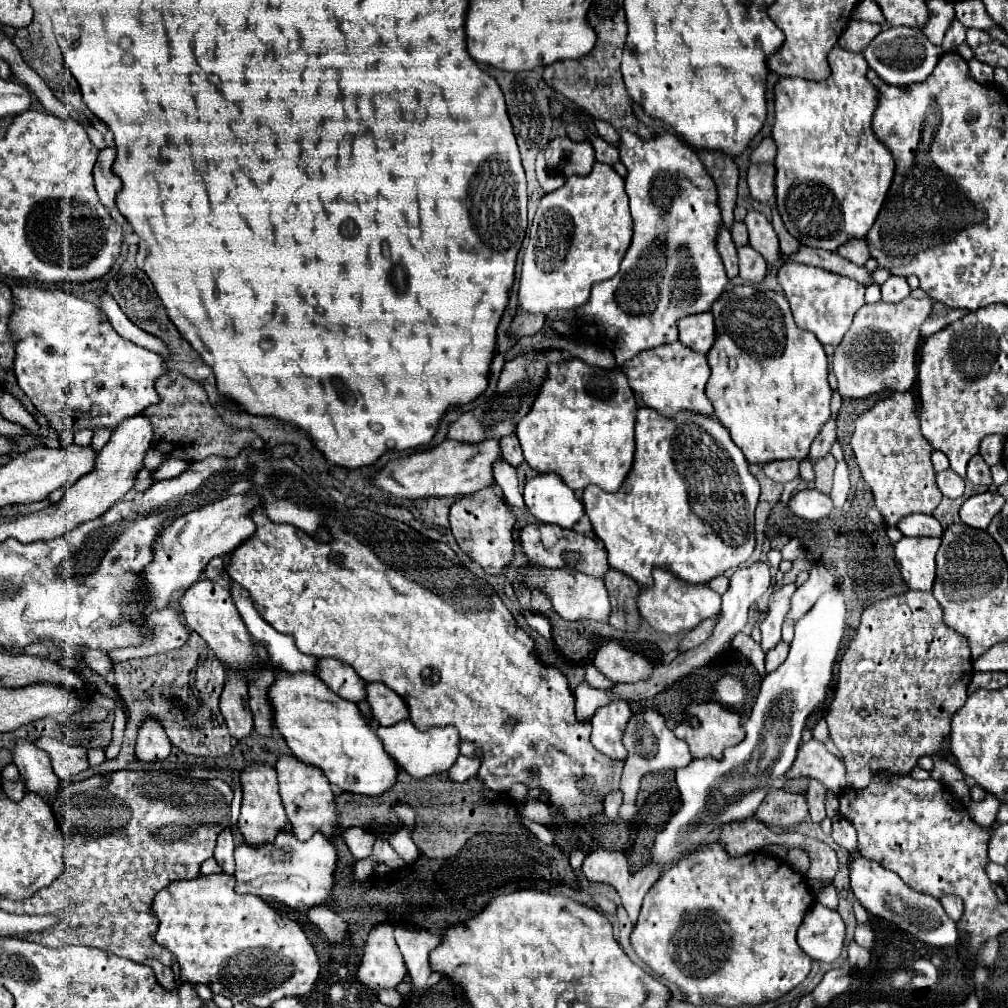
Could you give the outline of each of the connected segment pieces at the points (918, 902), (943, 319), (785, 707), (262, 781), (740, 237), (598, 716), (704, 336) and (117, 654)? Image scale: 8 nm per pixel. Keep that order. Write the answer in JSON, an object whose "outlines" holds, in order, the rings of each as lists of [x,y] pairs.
{"outlines":[[[[854,851],[854,857],[850,853],[850,859],[848,859],[848,875],[850,875],[852,893],[870,915],[886,919],[898,925],[900,929],[908,929],[908,933],[912,933],[920,941],[934,947],[946,947],[956,943],[958,939],[956,923],[944,913],[940,901],[924,893],[912,891],[894,871],[888,871],[878,861],[866,859],[858,851]]],[[[934,303],[934,309],[932,309],[932,315],[928,315],[928,319],[922,323],[920,327],[920,337],[922,339],[928,339],[930,335],[934,335],[936,331],[948,327],[950,323],[962,319],[964,315],[968,315],[970,311],[968,309],[948,309],[944,307],[942,303]]],[[[826,591],[796,623],[796,633],[786,661],[764,677],[752,713],[744,723],[744,741],[724,751],[722,761],[694,759],[688,767],[675,771],[682,807],[658,833],[652,849],[652,857],[662,863],[662,871],[676,863],[676,859],[684,857],[684,853],[700,847],[700,843],[704,843],[704,835],[712,829],[754,815],[766,793],[772,789],[774,779],[782,777],[792,767],[804,723],[830,691],[832,669],[844,635],[846,610],[842,591]]],[[[250,765],[248,769],[242,771],[240,775],[242,781],[242,809],[240,809],[240,817],[238,817],[238,831],[244,837],[244,843],[252,845],[252,847],[262,847],[264,843],[272,843],[274,837],[284,831],[288,817],[278,793],[278,779],[276,779],[276,771],[268,765]]],[[[734,223],[734,227],[732,227],[732,239],[734,239],[736,247],[748,245],[748,231],[746,231],[744,223]]],[[[612,701],[600,707],[592,717],[592,743],[598,751],[608,755],[610,759],[626,761],[628,751],[622,745],[622,735],[626,731],[626,723],[630,721],[632,711],[626,701]]],[[[710,311],[704,315],[684,317],[678,329],[680,329],[680,341],[688,345],[690,349],[704,355],[712,349],[716,339],[716,327],[714,327],[714,317]]],[[[172,607],[152,611],[146,617],[146,627],[148,631],[152,631],[152,639],[148,639],[144,647],[132,647],[132,649],[126,647],[120,651],[112,651],[110,659],[124,661],[130,657],[150,657],[156,653],[168,653],[168,651],[180,649],[190,637],[190,631],[184,625],[180,613],[174,611]]]]}

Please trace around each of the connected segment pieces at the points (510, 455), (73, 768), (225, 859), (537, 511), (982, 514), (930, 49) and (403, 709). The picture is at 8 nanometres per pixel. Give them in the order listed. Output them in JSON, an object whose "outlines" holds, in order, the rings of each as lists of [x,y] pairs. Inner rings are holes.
{"outlines":[[[[512,433],[512,435],[504,437],[504,439],[500,439],[500,443],[502,443],[502,457],[504,457],[512,467],[518,467],[518,465],[524,461],[522,449],[520,449],[520,443],[518,443],[518,437]]],[[[40,737],[36,745],[48,753],[52,767],[60,781],[70,781],[74,775],[80,771],[88,769],[88,759],[86,759],[86,749],[84,747],[74,747],[66,745],[64,741],[52,739],[52,737]]],[[[224,829],[220,835],[218,835],[218,843],[216,843],[216,851],[214,851],[214,859],[216,863],[222,867],[222,871],[226,875],[232,875],[234,873],[234,839],[232,839],[232,833],[230,829]]],[[[536,475],[524,487],[524,501],[530,513],[542,523],[570,529],[584,515],[582,501],[554,475]]],[[[986,491],[982,495],[974,495],[964,501],[964,505],[960,509],[960,519],[962,519],[962,523],[972,525],[974,529],[986,529],[988,523],[992,521],[992,517],[996,513],[1000,513],[1004,503],[1006,501],[998,493]]],[[[888,27],[882,29],[872,43],[862,51],[864,59],[868,61],[870,69],[874,69],[886,83],[890,85],[912,85],[924,81],[936,67],[940,55],[944,51],[928,41],[928,37],[922,33],[922,29],[916,27]]],[[[368,683],[368,703],[372,707],[374,719],[384,727],[408,719],[408,705],[384,683]]]]}

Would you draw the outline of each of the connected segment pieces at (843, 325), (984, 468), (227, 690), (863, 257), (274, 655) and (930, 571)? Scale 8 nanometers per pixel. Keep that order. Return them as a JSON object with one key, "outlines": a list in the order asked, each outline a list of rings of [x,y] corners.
{"outlines":[[[[786,263],[778,269],[778,283],[786,293],[786,299],[790,301],[798,327],[812,331],[822,345],[838,345],[848,331],[854,313],[864,305],[864,285],[856,283],[854,279],[850,281],[848,277],[828,273],[820,267]]],[[[974,455],[968,463],[968,481],[972,481],[974,485],[992,485],[992,475],[990,475],[990,467],[986,465],[986,461],[982,459],[982,455]]],[[[228,671],[228,683],[224,685],[222,697],[220,697],[220,711],[228,723],[230,735],[240,741],[248,737],[254,729],[252,723],[252,711],[248,707],[248,685],[240,675],[232,675]]],[[[852,239],[852,243],[846,243],[844,247],[840,247],[840,251],[836,251],[840,257],[856,263],[856,265],[864,265],[870,259],[870,251],[868,251],[868,243],[862,239]]],[[[230,583],[230,593],[234,597],[234,603],[236,603],[248,631],[268,651],[268,659],[270,659],[270,665],[274,669],[280,669],[280,671],[290,673],[290,675],[292,673],[312,673],[312,675],[316,675],[318,657],[302,653],[296,647],[292,635],[278,633],[274,627],[264,623],[264,619],[260,619],[260,615],[256,615],[256,609],[252,607],[248,593],[240,591],[236,587],[236,583]]],[[[902,537],[896,545],[896,565],[904,577],[904,581],[908,583],[910,589],[916,591],[932,591],[932,583],[934,583],[934,571],[936,571],[936,551],[940,547],[940,537]]]]}

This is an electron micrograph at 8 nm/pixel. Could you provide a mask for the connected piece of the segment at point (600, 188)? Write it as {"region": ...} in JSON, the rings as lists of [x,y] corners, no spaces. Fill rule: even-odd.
{"region":[[[594,163],[590,175],[572,175],[560,189],[542,197],[540,207],[534,215],[534,223],[528,231],[524,265],[520,277],[518,303],[526,311],[554,313],[562,309],[574,309],[588,301],[594,283],[612,279],[618,273],[620,261],[630,247],[632,239],[632,217],[628,211],[628,195],[624,191],[622,177],[606,163]]]}

